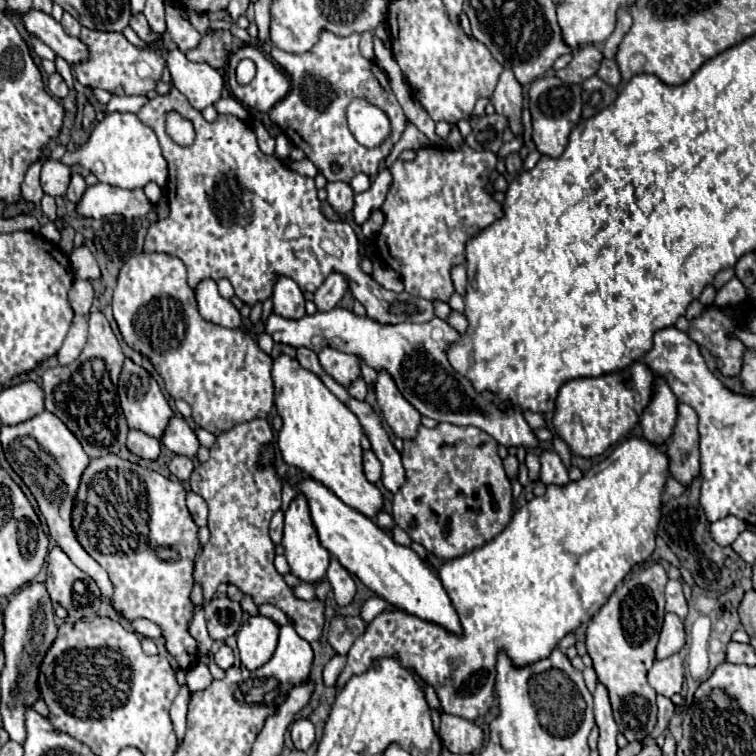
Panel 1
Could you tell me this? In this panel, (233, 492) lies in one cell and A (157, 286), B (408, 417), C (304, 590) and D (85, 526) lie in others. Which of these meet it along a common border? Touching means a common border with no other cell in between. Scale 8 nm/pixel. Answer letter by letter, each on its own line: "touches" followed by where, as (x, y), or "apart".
A: touches (241, 422)
B: apart
C: touches (300, 598)
D: touches (194, 564)

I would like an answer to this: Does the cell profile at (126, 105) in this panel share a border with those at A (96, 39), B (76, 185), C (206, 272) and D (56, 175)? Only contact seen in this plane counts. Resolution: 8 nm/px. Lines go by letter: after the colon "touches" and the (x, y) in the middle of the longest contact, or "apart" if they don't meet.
A: touches (129, 95)
B: apart
C: touches (142, 106)
D: apart

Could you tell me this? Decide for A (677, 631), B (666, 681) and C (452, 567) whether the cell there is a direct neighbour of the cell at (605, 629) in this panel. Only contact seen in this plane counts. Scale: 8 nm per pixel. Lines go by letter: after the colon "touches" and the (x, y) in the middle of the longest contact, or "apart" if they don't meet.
A: touches (659, 635)
B: touches (647, 679)
C: touches (609, 596)

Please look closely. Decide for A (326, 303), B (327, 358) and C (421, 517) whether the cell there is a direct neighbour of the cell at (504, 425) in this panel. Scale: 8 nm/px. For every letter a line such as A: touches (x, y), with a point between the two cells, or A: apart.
A: touches (328, 310)
B: touches (349, 353)
C: touches (473, 426)

